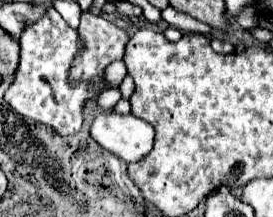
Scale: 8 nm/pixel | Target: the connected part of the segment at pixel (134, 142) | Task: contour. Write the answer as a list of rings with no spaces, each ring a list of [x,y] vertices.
[[[101,113],[91,125],[91,137],[127,163],[143,159],[153,145],[153,129],[133,115]]]

